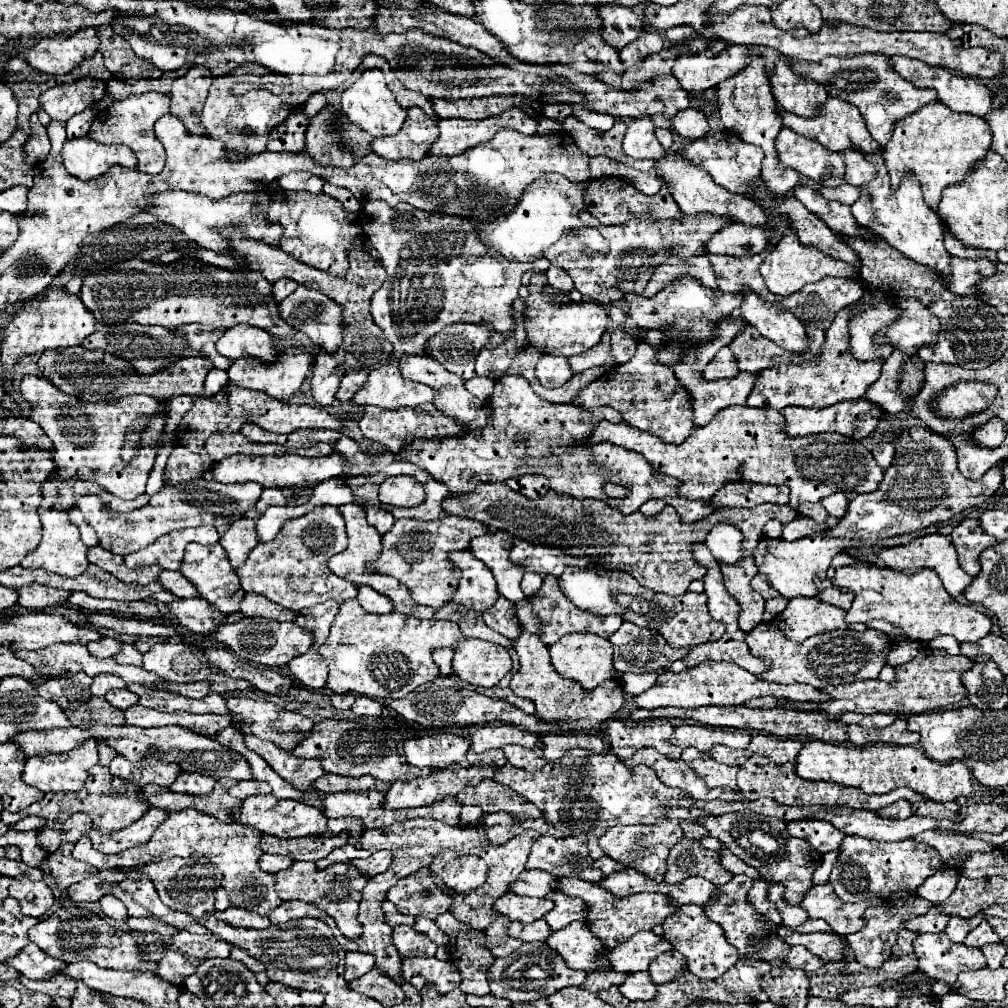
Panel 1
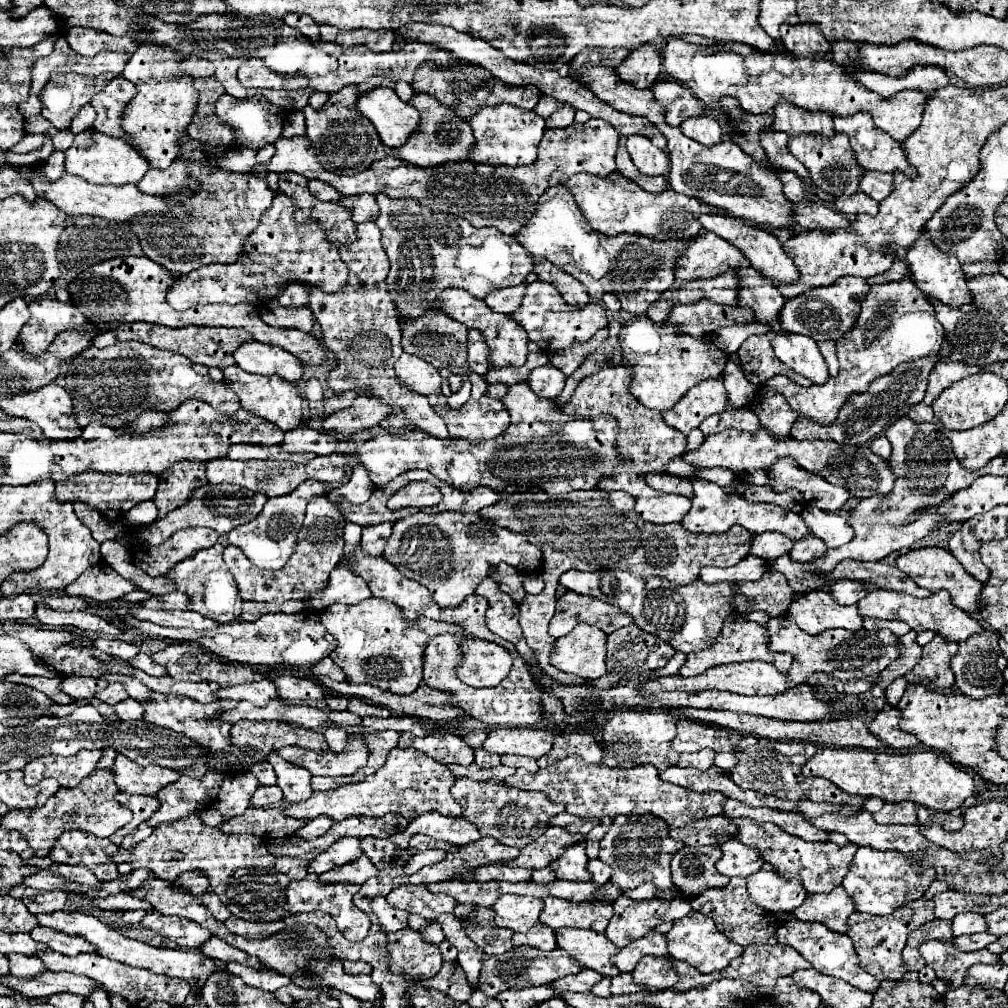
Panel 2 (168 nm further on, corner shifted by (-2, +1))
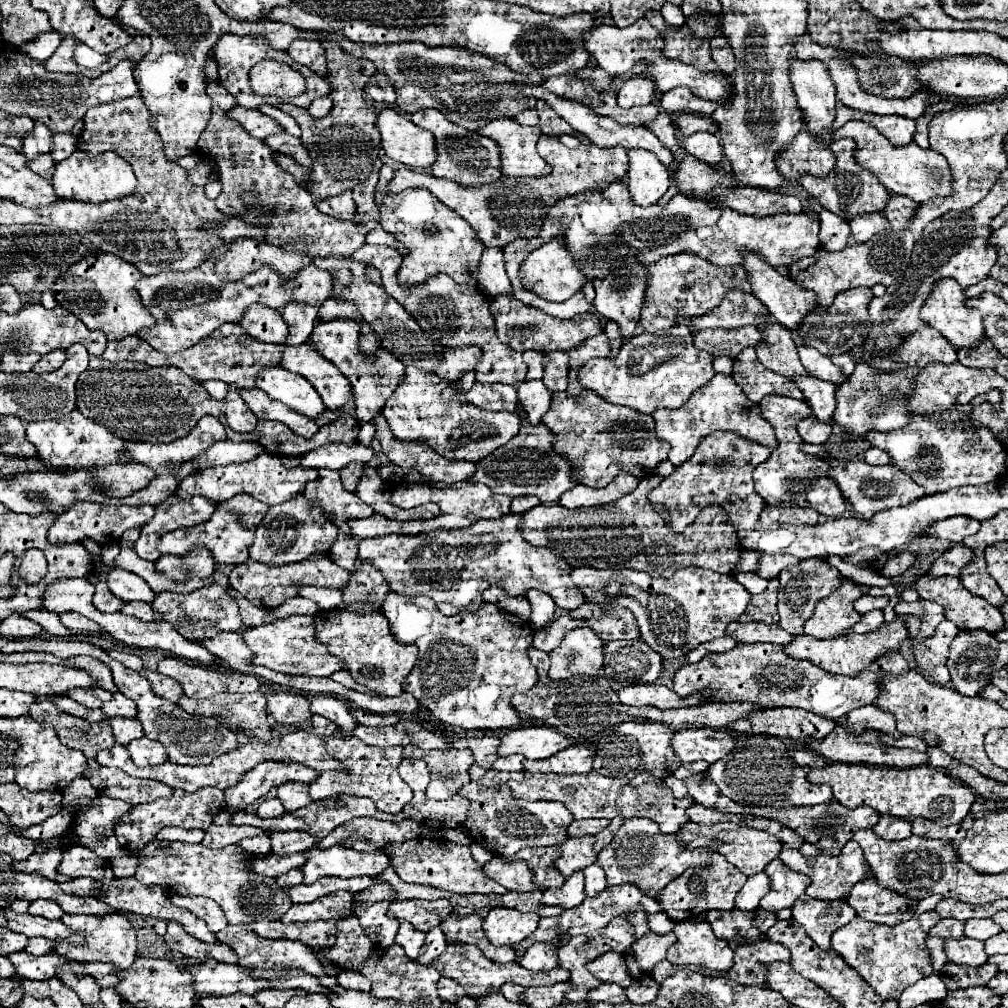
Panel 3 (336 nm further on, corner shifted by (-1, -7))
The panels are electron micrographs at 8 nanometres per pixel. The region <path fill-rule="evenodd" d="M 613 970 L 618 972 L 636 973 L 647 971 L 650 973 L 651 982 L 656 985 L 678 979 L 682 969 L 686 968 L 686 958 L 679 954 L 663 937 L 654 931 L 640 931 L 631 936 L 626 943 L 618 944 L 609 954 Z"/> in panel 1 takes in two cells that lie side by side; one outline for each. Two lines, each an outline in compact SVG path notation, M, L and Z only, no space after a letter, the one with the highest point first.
M640 931L626 943L618 944L609 954L613 970L636 973L648 971L650 962L673 947L654 931Z
M672 949L654 958L650 962L647 973L650 973L651 982L660 985L678 979L686 965L686 958L683 958L683 954Z

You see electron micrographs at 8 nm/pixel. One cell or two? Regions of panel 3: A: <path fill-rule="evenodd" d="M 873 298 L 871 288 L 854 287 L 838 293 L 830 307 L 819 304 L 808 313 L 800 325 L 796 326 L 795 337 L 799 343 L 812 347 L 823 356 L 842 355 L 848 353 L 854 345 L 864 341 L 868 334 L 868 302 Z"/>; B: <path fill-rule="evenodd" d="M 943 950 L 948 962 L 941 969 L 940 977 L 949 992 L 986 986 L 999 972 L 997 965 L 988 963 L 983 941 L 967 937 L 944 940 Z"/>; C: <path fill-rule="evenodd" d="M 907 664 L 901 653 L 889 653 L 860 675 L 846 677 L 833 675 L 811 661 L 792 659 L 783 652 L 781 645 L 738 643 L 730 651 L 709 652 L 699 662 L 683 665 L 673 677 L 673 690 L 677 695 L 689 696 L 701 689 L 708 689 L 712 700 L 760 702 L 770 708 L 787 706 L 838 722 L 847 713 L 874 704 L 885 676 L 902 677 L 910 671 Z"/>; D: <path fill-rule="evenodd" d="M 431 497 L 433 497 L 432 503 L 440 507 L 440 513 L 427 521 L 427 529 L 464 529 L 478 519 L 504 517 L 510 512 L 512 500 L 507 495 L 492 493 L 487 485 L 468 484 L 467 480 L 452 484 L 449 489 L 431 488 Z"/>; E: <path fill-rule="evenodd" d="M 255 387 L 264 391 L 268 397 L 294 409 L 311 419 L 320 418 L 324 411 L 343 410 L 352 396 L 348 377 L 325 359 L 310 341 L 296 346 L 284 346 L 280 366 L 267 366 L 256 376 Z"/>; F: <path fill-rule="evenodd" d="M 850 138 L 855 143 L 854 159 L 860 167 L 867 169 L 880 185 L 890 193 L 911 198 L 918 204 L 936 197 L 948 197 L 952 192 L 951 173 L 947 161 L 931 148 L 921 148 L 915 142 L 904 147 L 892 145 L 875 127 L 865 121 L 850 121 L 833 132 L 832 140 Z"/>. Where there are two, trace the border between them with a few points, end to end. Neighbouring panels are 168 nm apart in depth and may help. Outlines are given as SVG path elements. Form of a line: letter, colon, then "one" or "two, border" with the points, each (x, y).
A: one
B: two, border (948, 961), (951, 960), (969, 966), (978, 966), (985, 961), (987, 962)
C: one
D: one
E: two, border (279, 366), (300, 374), (312, 386), (326, 407)
F: one

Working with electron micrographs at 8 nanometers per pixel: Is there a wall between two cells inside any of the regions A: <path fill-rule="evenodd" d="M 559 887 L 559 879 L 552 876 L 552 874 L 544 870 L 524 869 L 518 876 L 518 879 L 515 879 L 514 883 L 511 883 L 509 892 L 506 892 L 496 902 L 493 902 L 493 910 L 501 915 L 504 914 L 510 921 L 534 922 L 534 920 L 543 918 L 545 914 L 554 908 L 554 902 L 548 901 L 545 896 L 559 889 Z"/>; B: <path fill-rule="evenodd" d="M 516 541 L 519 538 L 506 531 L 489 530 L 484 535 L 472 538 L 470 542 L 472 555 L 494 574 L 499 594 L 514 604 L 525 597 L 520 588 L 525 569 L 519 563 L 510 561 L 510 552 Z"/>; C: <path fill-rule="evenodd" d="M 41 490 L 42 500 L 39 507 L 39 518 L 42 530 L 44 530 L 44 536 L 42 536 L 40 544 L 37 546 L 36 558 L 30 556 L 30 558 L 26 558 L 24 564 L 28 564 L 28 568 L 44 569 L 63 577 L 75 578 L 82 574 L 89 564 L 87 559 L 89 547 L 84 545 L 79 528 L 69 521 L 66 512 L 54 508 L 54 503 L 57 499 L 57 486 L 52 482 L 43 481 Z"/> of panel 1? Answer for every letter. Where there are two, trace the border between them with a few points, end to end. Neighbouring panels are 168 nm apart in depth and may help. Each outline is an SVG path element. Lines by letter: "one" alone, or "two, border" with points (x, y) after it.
A: two, border (509, 892), (527, 896), (544, 897)
B: one
C: one

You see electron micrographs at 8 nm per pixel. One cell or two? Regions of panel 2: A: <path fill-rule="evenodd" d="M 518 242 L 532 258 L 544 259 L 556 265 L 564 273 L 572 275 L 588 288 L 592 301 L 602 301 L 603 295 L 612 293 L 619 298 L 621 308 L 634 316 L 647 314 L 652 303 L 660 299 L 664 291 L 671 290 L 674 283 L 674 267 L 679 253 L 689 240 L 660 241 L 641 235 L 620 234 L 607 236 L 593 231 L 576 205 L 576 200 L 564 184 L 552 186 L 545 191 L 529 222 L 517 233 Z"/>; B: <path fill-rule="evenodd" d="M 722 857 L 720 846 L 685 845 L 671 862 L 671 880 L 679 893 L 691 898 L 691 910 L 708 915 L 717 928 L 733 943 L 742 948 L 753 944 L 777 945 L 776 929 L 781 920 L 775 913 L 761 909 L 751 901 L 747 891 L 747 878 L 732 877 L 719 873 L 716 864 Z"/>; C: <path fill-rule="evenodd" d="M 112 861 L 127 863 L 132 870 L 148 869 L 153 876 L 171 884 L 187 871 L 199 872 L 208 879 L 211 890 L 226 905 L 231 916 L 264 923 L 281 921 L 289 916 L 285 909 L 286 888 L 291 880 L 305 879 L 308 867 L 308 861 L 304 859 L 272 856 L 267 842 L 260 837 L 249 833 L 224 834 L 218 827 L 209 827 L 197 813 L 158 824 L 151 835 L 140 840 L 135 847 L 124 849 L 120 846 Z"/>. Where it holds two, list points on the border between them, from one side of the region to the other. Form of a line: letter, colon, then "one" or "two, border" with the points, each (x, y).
A: one
B: two, border (730, 878), (723, 886), (707, 888), (691, 898)
C: two, border (276, 858), (274, 861), (275, 867), (281, 872), (286, 873), (290, 880)

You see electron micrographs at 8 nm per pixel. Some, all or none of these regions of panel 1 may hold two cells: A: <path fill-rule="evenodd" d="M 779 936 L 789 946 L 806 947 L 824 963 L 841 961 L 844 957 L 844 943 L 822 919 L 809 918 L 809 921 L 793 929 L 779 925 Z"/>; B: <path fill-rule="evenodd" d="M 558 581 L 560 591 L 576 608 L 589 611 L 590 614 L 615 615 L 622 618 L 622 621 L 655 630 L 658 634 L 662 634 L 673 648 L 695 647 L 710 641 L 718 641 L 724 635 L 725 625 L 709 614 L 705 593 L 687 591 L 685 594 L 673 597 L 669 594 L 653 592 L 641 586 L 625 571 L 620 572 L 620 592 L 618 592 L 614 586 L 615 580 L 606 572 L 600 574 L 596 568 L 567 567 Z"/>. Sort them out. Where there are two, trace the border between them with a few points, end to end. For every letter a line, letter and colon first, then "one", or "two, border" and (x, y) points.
A: two, border (793, 929), (814, 931), (834, 934)
B: one

